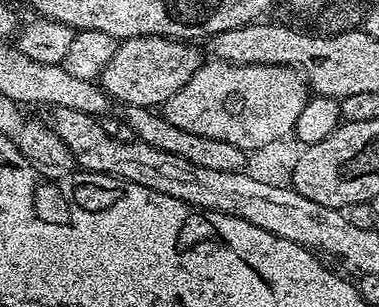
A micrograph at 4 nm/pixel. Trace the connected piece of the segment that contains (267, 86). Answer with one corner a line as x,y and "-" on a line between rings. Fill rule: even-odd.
221,60
203,61
193,76
169,98
164,104
164,117
176,126
183,129
184,132
199,134
202,137
210,137
212,140
224,141
228,144
235,145
242,151
248,151
254,148
261,148
264,144
269,144
272,140
280,140
287,137
293,131
296,120
300,116
302,109
305,108
308,101
308,86
304,81
303,75
297,69
288,66
235,66

